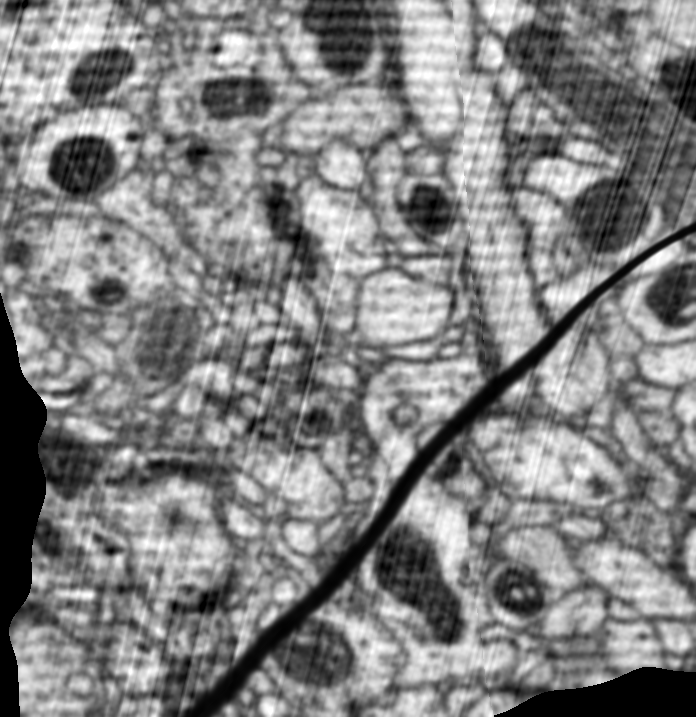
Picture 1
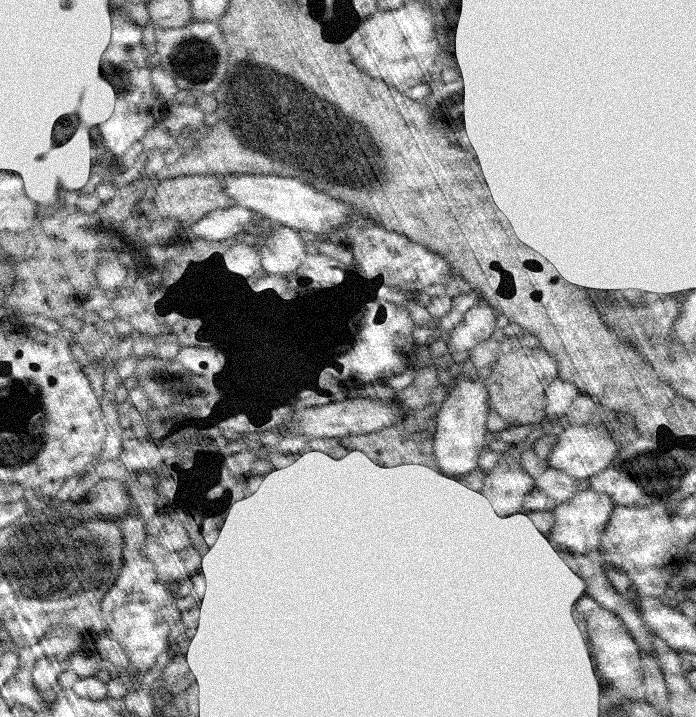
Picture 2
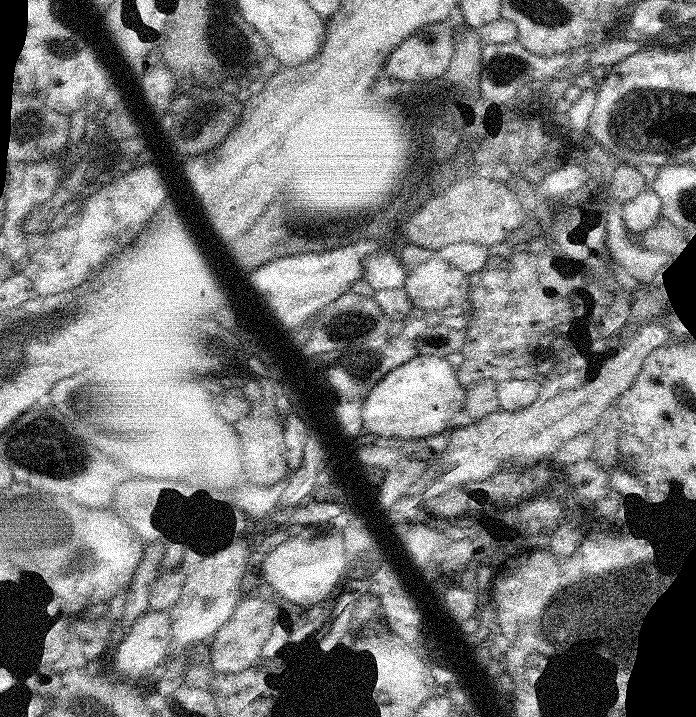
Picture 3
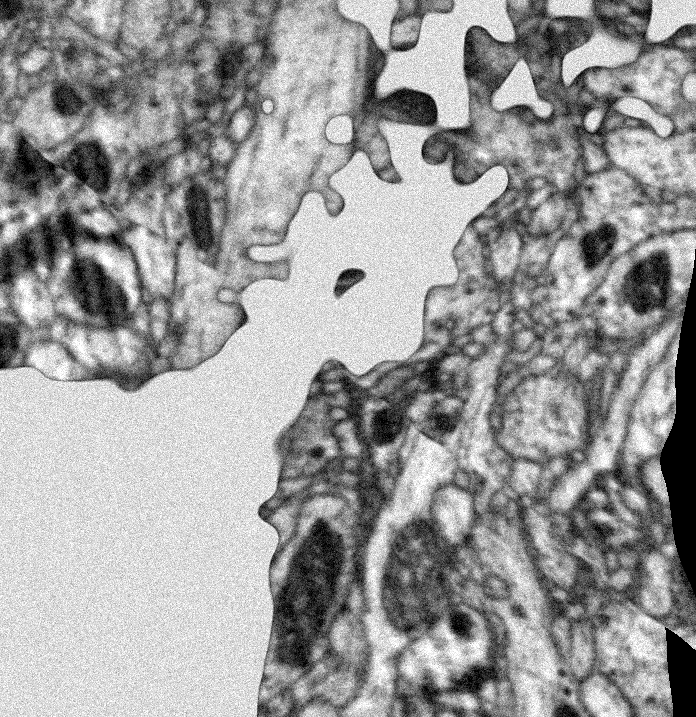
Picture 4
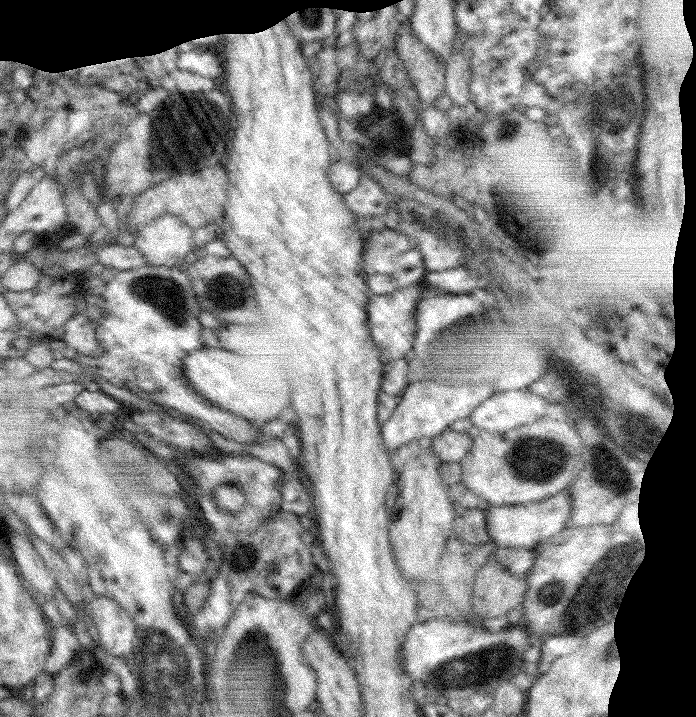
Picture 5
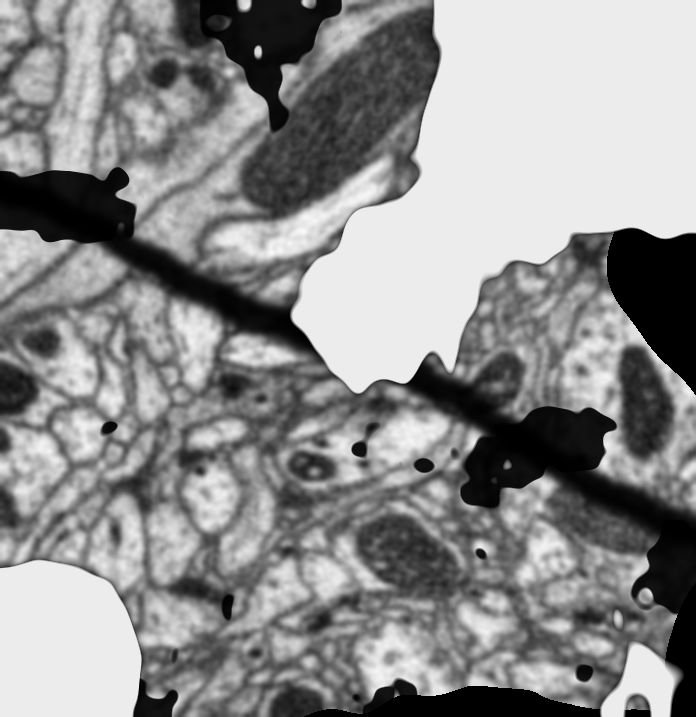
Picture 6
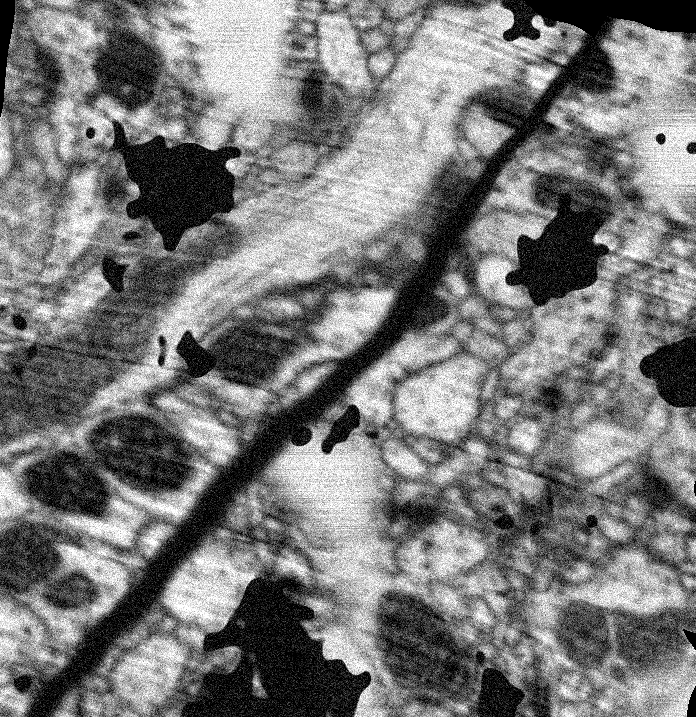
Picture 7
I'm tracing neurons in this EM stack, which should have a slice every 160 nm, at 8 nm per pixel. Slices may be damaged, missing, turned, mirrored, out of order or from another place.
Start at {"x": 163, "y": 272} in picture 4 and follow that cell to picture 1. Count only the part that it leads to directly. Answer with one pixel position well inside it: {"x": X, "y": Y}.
{"x": 545, "y": 220}

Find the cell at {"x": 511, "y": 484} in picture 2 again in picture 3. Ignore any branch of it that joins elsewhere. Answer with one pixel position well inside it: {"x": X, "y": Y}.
{"x": 260, "y": 433}

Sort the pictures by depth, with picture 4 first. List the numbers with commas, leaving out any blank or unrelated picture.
4, 5, 1, 7, 3, 6, 2

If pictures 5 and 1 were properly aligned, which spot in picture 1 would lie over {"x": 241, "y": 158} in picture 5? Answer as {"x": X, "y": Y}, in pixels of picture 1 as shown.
{"x": 399, "y": 57}

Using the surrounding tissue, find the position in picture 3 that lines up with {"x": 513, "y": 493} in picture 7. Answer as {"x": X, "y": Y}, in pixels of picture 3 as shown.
{"x": 471, "y": 483}

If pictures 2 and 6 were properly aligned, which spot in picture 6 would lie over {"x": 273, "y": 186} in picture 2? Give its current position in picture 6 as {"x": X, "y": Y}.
{"x": 396, "y": 163}

